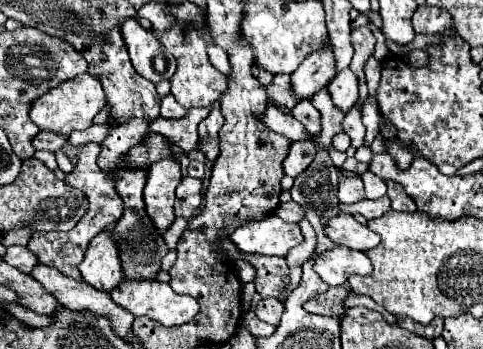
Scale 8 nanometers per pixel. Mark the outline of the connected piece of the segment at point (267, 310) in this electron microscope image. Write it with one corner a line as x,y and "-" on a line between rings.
266,298
266,300
260,300
256,304
258,318
268,322
268,324
274,324
274,326
278,326
278,322
282,318
282,312
284,312
284,304
278,298

